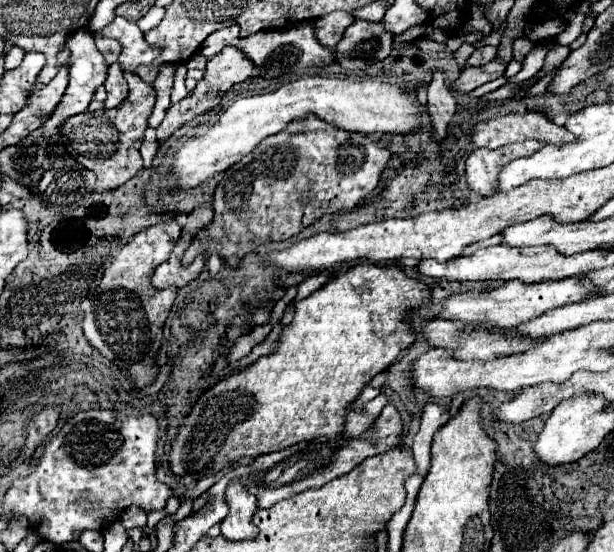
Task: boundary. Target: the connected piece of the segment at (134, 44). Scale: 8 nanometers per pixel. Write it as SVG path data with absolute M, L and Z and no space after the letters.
M122 16L114 19L104 30L98 30L98 34L120 40L122 50L119 64L122 64L126 72L136 72L138 66L150 66L152 60L158 56L158 48L146 44L140 28Z

